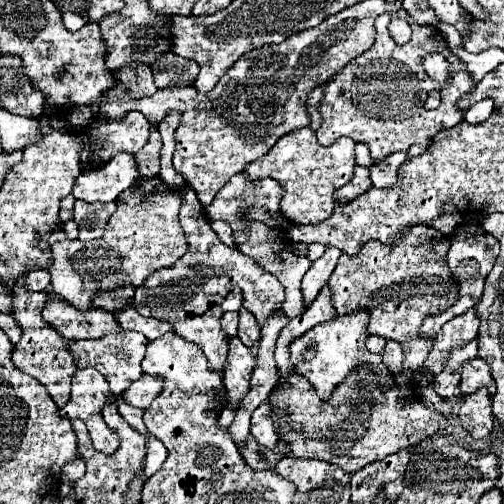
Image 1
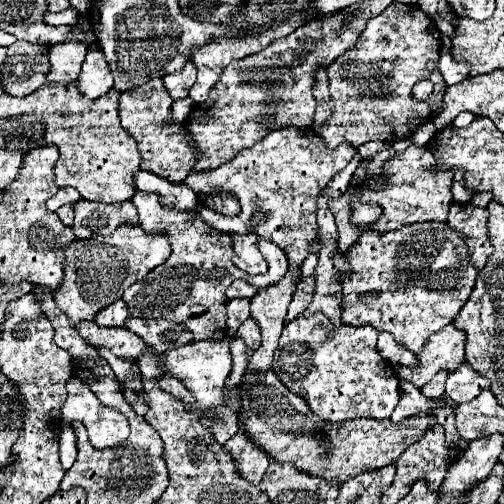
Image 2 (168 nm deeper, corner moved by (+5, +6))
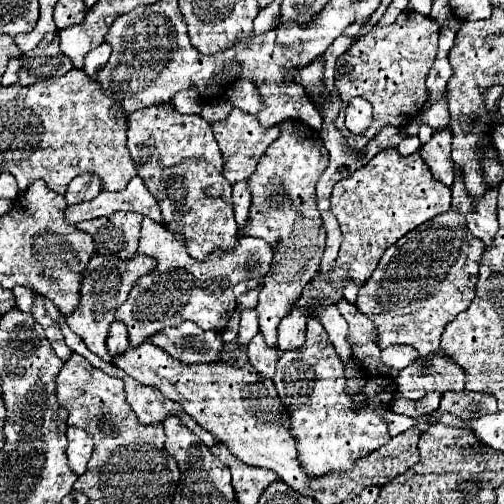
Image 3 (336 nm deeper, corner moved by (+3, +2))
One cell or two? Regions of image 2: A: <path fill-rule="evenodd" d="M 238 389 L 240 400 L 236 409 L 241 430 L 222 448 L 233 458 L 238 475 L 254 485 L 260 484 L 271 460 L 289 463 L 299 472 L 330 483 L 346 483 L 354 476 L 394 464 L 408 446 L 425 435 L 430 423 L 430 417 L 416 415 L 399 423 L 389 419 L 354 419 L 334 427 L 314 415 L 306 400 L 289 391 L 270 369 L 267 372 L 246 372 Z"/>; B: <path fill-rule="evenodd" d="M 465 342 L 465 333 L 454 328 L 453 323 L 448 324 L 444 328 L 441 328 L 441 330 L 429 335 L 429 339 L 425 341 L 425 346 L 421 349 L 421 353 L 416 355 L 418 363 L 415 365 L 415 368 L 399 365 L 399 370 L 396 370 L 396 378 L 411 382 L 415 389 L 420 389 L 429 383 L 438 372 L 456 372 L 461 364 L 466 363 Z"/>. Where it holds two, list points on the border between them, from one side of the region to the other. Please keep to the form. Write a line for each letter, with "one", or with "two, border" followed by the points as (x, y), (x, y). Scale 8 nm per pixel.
A: two, border (241, 429), (243, 434), (271, 459)
B: one

